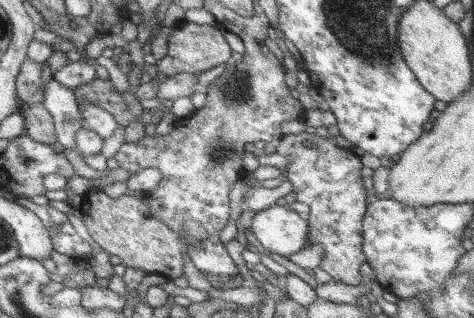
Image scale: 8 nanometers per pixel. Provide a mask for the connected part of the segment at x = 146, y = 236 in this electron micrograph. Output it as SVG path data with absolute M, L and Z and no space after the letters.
M101 190L89 191L84 203L78 206L83 221L94 242L109 255L122 259L124 267L140 269L168 277L168 280L182 276L187 242L180 233L174 232L160 222L148 209L143 197L126 193L119 198L110 198Z

